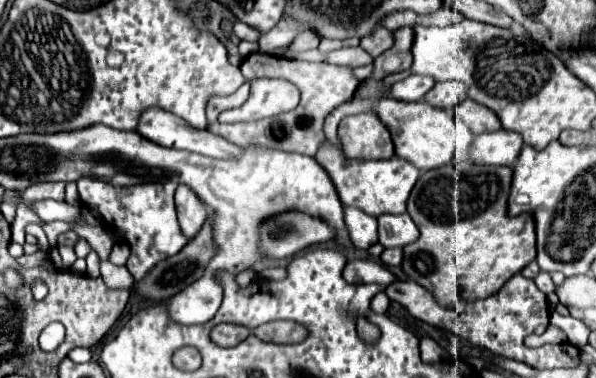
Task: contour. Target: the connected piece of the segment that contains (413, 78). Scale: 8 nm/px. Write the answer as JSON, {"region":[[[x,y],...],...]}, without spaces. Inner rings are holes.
{"region":[[[410,75],[392,85],[390,97],[398,101],[422,101],[424,95],[434,87],[434,79],[424,75]]]}

